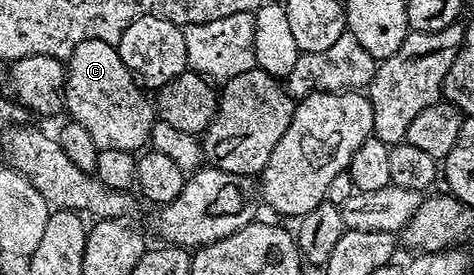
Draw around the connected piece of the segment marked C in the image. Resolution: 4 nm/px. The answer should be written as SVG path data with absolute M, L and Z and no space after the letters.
M87 39L73 49L73 54L67 59L65 74L65 108L64 112L72 120L87 127L91 139L95 139L98 149L118 149L119 151L141 151L146 148L149 132L155 120L155 105L147 98L146 90L142 88L133 76L123 59L119 59L117 46L103 43L103 39Z

